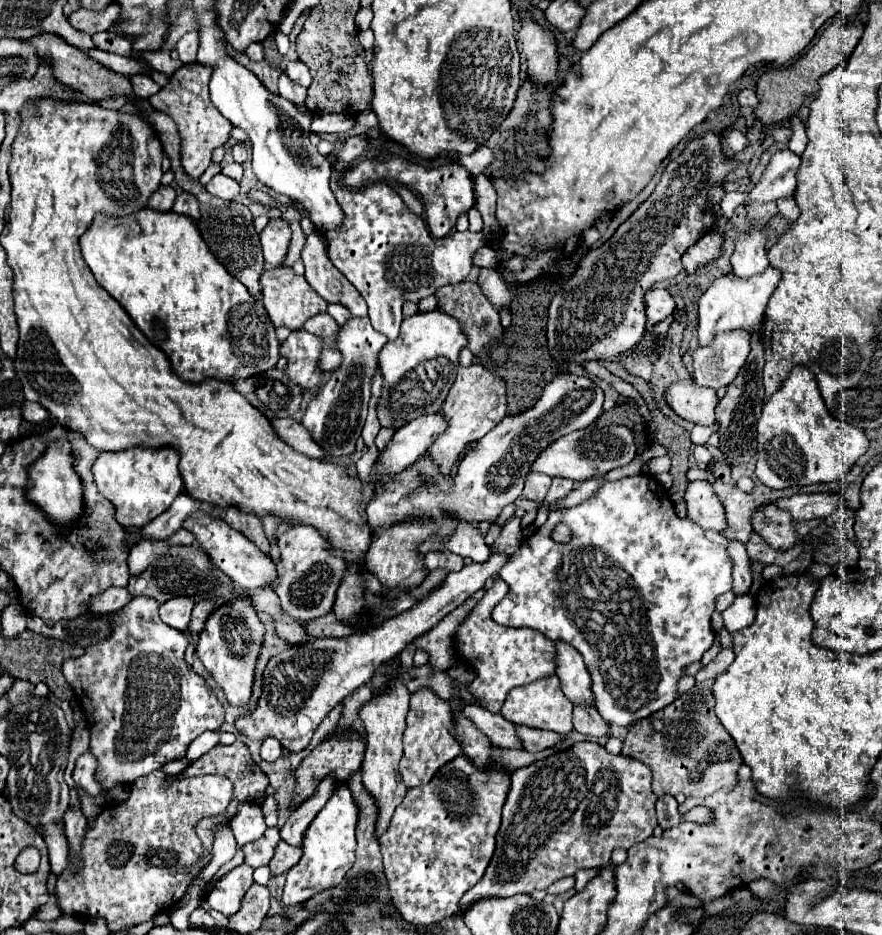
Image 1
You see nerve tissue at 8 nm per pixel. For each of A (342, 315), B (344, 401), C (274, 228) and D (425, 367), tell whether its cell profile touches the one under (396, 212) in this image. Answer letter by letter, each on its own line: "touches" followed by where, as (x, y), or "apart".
A: apart
B: touches (377, 329)
C: apart
D: touches (399, 332)

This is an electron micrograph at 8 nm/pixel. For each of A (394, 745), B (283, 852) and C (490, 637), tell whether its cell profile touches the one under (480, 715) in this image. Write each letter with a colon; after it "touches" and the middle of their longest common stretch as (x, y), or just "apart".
A: apart
B: apart
C: touches (489, 710)

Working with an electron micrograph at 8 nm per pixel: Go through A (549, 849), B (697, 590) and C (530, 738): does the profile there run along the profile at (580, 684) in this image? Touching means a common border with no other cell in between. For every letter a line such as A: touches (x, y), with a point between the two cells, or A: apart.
A: apart
B: touches (584, 665)
C: apart

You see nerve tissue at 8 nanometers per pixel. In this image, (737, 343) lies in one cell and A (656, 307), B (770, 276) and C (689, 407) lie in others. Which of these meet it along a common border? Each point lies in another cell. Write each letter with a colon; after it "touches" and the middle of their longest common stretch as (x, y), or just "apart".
A: apart
B: touches (726, 332)
C: touches (702, 385)

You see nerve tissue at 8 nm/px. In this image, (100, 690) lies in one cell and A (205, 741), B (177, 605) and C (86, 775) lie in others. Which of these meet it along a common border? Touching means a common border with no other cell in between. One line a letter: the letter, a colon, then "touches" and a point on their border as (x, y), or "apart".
A: touches (197, 737)
B: touches (166, 623)
C: touches (94, 771)

